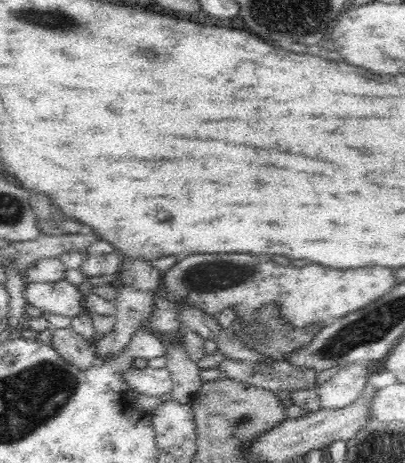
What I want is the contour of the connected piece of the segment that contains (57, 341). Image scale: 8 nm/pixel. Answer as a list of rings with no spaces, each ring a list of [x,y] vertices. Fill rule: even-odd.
[[[71,327],[51,330],[50,343],[61,357],[77,368],[91,368],[98,363],[89,341]]]

